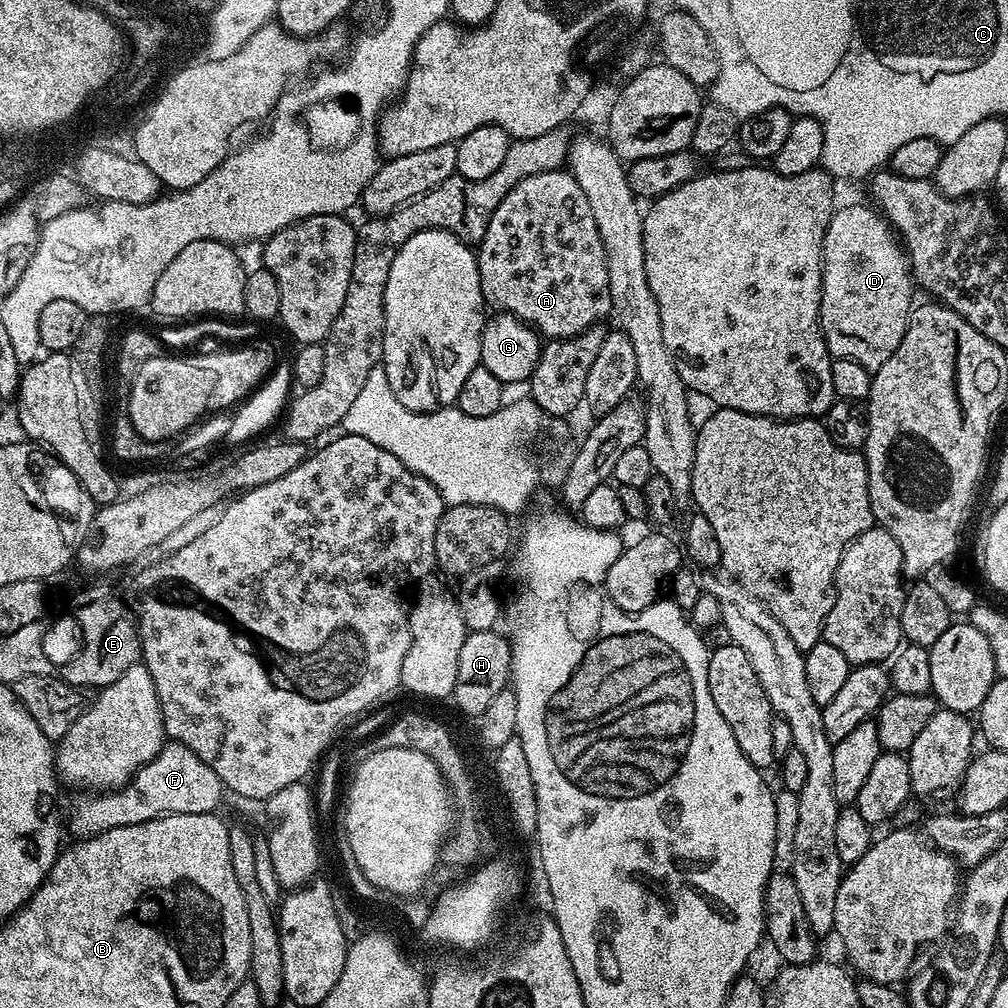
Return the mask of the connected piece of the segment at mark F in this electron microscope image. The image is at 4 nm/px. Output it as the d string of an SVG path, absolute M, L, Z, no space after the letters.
M168 742L153 760L146 762L132 775L123 788L77 796L80 797L73 802L68 816L66 812L66 828L76 835L77 841L81 841L111 828L141 824L159 816L215 813L220 799L226 796L226 789L218 774L214 774L214 770L210 770L210 766L206 766L206 762L202 762L194 750L186 750L186 746Z

